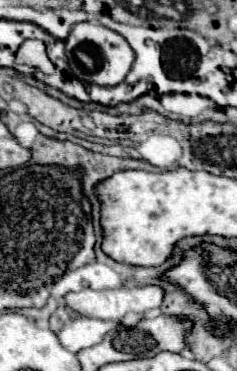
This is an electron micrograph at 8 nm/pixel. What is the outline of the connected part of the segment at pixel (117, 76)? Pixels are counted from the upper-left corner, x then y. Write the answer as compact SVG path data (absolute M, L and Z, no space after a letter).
M79 22L73 26L71 34L65 40L65 50L67 50L69 68L81 82L95 82L105 88L117 86L117 82L123 82L125 74L129 74L131 64L135 60L133 48L121 34L101 24L89 24L89 22Z

